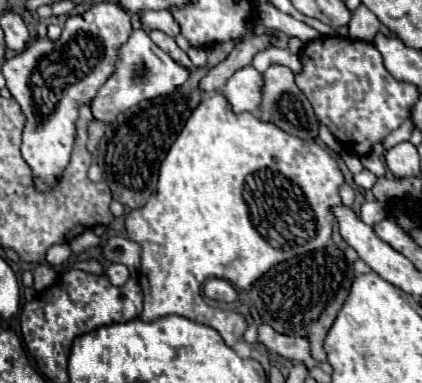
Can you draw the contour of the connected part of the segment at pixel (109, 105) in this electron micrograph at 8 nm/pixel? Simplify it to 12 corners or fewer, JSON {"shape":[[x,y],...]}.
{"shape":[[135,28],[91,100],[109,124],[141,100],[171,94],[191,72]]}

